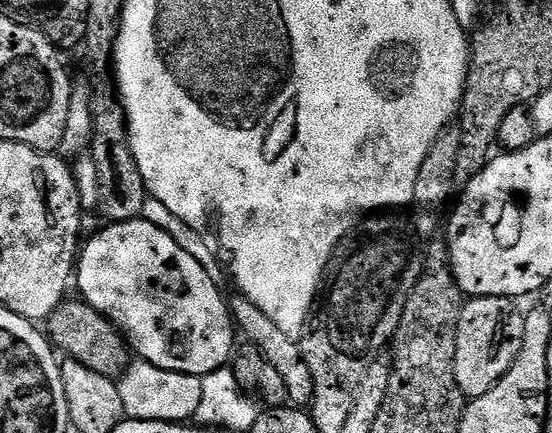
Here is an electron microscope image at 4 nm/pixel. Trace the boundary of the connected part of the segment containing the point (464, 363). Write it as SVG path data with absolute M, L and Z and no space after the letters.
M470 298L460 312L454 349L454 375L460 392L467 399L479 398L488 392L512 368L520 344L524 344L524 314L508 298Z

